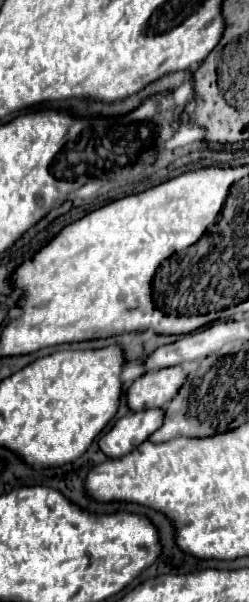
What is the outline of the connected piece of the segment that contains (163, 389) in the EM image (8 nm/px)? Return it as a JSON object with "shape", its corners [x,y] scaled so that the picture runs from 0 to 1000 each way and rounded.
{"shape":[[[731,608],[586,618],[514,645],[514,674],[538,684],[594,678],[667,678],[667,671],[683,671],[699,661],[699,651],[731,645],[731,631],[747,631]]]}

